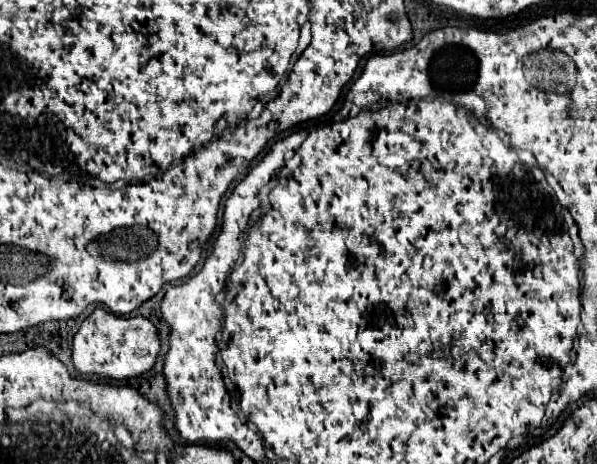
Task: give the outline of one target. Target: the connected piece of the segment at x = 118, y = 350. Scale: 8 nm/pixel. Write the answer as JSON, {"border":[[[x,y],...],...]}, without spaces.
{"border":[[[95,308],[81,324],[73,338],[73,364],[81,374],[107,376],[115,380],[141,376],[153,368],[161,350],[155,324],[143,316],[115,316],[105,308]]]}

